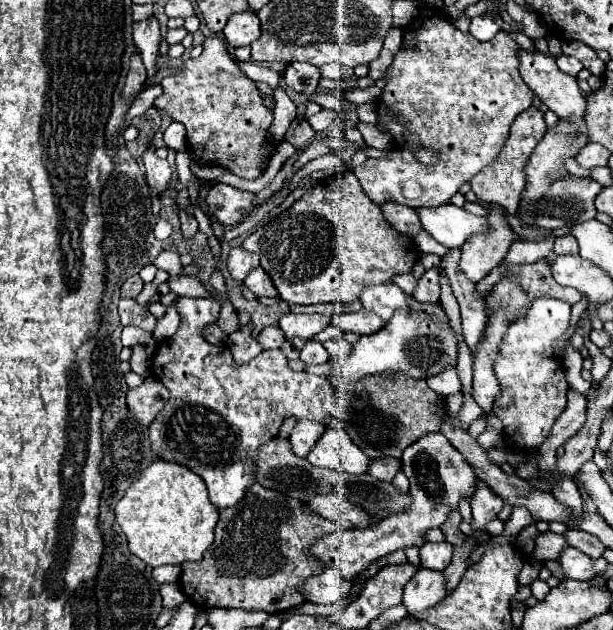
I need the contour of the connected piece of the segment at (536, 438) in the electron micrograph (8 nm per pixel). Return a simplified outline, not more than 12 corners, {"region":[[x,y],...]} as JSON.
{"region":[[541,297],[493,363],[507,446],[537,449],[567,405],[555,341],[571,305]]}

